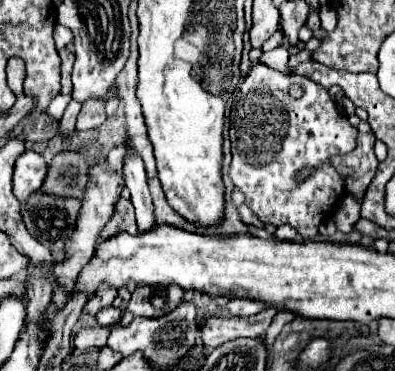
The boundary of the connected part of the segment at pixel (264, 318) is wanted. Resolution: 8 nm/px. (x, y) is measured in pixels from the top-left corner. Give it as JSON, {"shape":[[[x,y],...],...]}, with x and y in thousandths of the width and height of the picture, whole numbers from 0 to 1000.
{"shape":[[[666,833],[641,854],[605,860],[605,854],[529,854],[509,881],[509,919],[529,935],[554,935],[559,919],[585,919],[600,908],[635,908],[666,903],[696,854],[701,833]]]}

